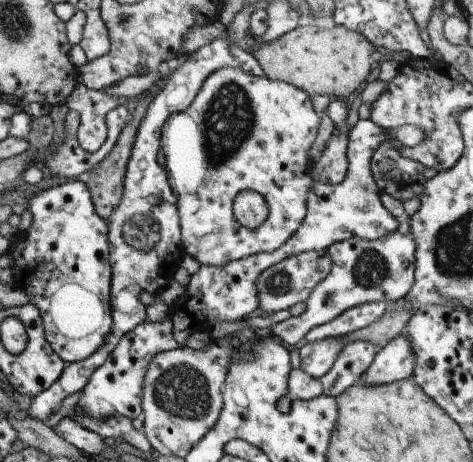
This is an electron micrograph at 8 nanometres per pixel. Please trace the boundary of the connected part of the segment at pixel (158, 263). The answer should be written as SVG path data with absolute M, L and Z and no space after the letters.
M228 28L223 37L216 38L187 56L184 64L165 78L165 87L148 104L136 132L124 176L124 189L119 204L107 220L112 279L110 303L112 329L109 336L91 356L68 363L61 376L44 393L34 396L27 411L33 418L45 422L62 400L73 392L82 391L91 375L110 357L120 338L146 320L146 306L140 299L146 291L158 295L173 280L181 259L187 254L182 245L182 234L177 197L169 184L165 166L157 161L162 128L171 114L187 110L207 77L221 67L233 67L256 77L265 77L265 71L253 53L247 52L228 40Z

